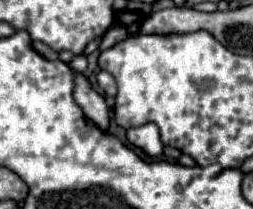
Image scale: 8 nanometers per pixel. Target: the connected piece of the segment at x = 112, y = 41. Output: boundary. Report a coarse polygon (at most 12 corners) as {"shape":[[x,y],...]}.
{"shape":[[126,29],[106,31],[100,49],[106,51],[130,33]]}

